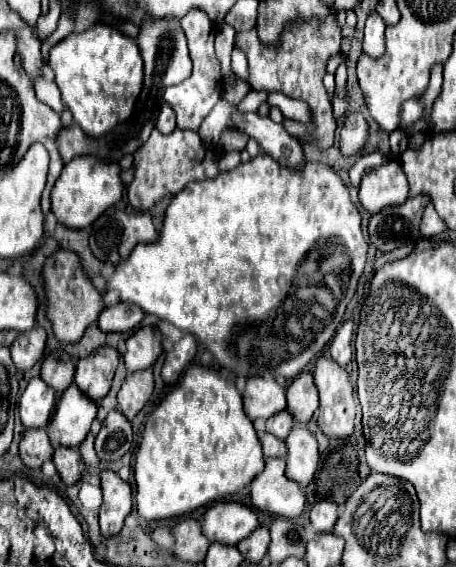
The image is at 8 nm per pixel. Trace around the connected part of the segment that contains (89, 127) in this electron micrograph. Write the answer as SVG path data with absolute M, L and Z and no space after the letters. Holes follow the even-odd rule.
M103 21L83 33L71 33L59 41L51 49L49 65L55 73L63 103L71 109L75 123L89 137L105 135L129 119L143 87L143 59L137 43ZM111 101L117 101L119 105L109 105Z

